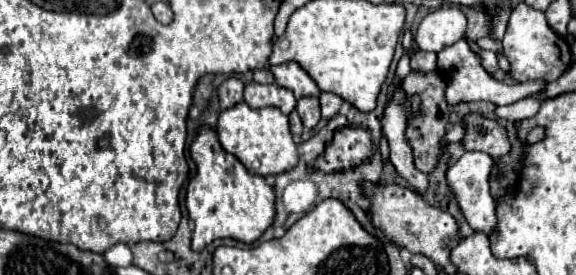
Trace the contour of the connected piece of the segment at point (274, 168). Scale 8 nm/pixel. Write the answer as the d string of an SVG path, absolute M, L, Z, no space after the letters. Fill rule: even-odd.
M239 102L219 114L217 136L221 146L235 154L251 174L275 176L297 164L297 146L289 132L289 120L283 112L279 112L279 108L253 110L245 102Z

